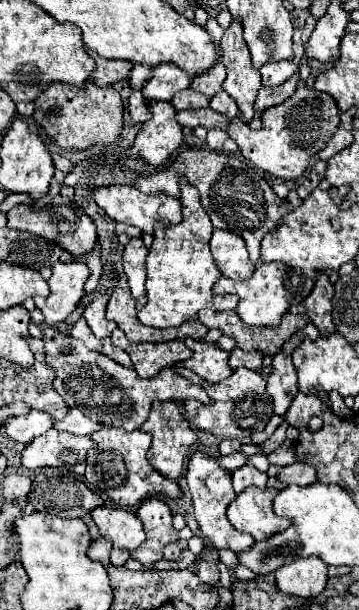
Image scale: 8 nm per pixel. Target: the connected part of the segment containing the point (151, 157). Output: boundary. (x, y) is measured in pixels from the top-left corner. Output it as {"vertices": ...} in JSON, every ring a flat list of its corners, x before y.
{"vertices":[[156,101,148,107,152,119,142,125,134,145,126,151,126,155,142,159,152,167,160,167,182,145,182,127,176,123,176,111,170,103]]}

